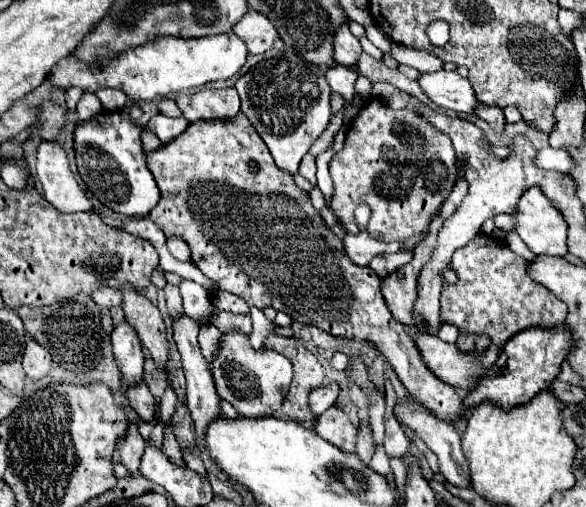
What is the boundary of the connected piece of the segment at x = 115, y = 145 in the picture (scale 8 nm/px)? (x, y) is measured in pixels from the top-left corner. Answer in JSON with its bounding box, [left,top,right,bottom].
[74,112,160,216]

